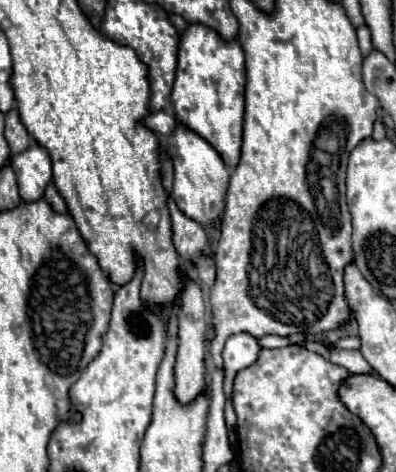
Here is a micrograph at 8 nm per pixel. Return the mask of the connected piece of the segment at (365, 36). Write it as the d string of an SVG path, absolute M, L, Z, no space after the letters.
M365 24L357 28L357 38L359 38L359 46L361 46L361 52L363 52L363 54L371 52L371 48L373 48L373 42L371 42L371 32L369 32L369 28L367 28Z

